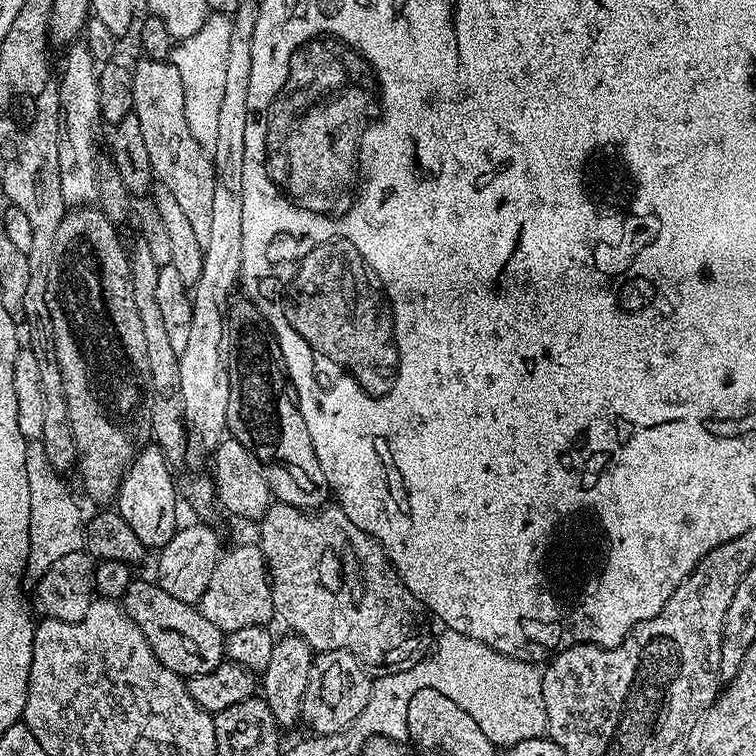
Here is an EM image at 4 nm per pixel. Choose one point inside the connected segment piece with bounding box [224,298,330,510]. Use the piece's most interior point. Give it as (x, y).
(262, 413)

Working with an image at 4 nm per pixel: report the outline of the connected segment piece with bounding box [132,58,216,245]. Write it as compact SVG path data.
M141 59L140 65L132 68L132 111L136 113L138 122L142 126L142 138L146 142L146 150L150 153L150 166L153 177L174 196L178 206L186 214L194 238L200 244L210 238L210 221L212 219L214 199L214 166L209 149L200 147L198 138L190 134L190 126L186 122L186 102L182 90L182 74L168 60Z

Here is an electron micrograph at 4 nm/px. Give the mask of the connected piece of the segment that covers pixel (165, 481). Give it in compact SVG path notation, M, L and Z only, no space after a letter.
M158 446L140 449L136 460L124 475L120 484L118 511L126 524L138 534L138 539L148 550L165 548L175 534L176 521L176 484L172 481L170 462Z

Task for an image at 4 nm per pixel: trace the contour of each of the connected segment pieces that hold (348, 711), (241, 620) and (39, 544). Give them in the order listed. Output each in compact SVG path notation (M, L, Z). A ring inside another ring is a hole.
M334 650L313 655L310 678L306 682L306 694L300 707L303 723L308 723L317 737L343 733L356 721L358 714L362 714L371 689L369 673L350 653Z
M255 543L240 544L223 553L220 561L214 566L214 574L210 574L210 586L206 586L206 594L202 594L199 602L200 613L222 633L243 630L246 626L267 625L268 619L273 619L272 582L268 579L268 563L264 560L264 552Z
M29 440L28 449L26 450L26 483L30 486L30 554L26 572L33 581L38 581L54 566L54 562L59 562L66 558L66 554L74 554L85 547L85 523L86 516L80 513L80 508L76 505L74 497L68 493L64 486L63 477L56 473L54 466L46 458L46 450L39 440Z

